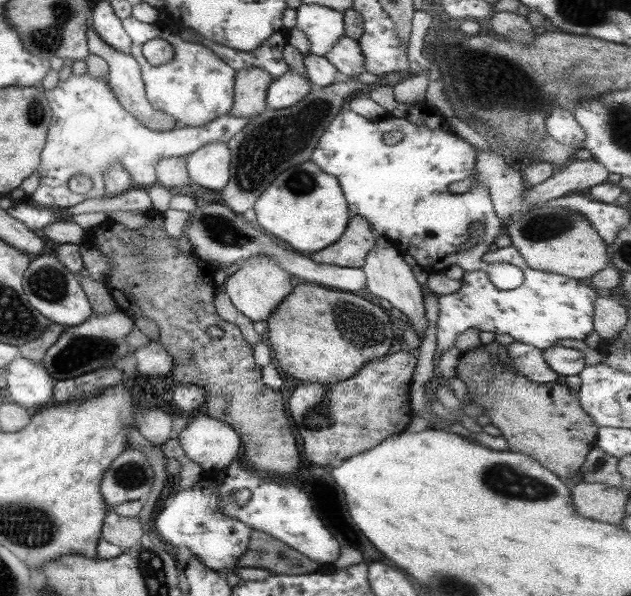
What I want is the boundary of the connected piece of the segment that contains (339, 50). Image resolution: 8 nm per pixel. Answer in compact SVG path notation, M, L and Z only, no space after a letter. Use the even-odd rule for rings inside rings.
M348 37L339 38L337 43L330 47L330 51L324 53L324 58L342 75L349 77L364 72L358 43Z

